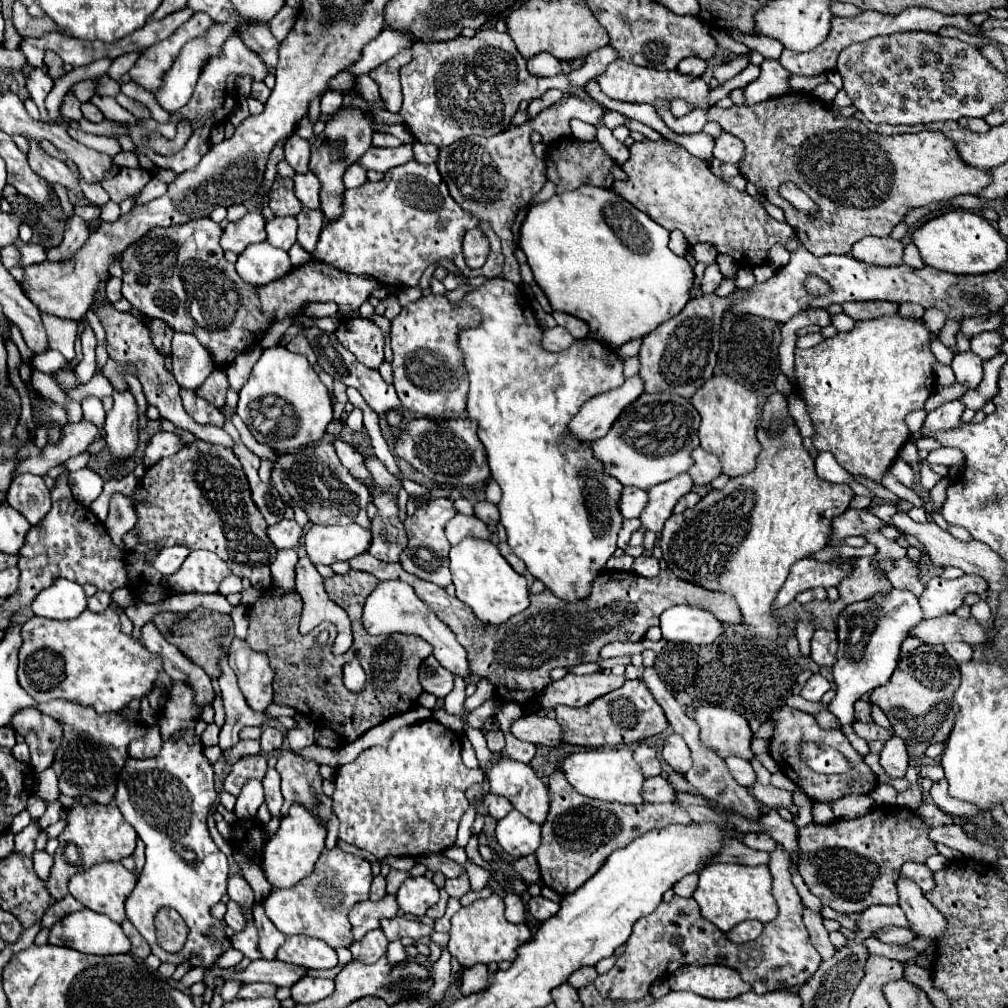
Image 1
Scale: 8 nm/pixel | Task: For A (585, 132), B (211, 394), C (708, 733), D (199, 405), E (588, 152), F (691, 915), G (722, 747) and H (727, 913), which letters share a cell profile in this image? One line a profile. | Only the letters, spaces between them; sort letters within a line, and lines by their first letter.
A
B
C G
D
E
F
H

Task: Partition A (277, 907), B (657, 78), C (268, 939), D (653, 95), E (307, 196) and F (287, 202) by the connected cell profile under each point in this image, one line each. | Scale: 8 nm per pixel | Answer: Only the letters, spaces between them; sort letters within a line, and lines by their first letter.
A
B D
C
E
F

